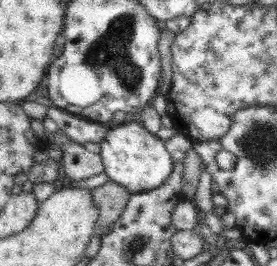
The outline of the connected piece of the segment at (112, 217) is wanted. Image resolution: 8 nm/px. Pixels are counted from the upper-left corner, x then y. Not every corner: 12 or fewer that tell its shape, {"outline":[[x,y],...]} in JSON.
{"outline":[[110,179],[90,190],[98,209],[96,233],[118,220],[128,189]]}

